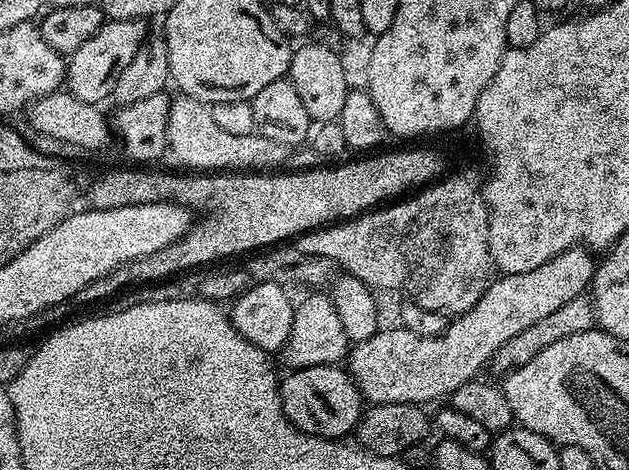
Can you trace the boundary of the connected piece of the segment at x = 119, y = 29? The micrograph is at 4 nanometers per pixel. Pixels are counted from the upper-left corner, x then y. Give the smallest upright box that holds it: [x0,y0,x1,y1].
[65,19,147,106]

